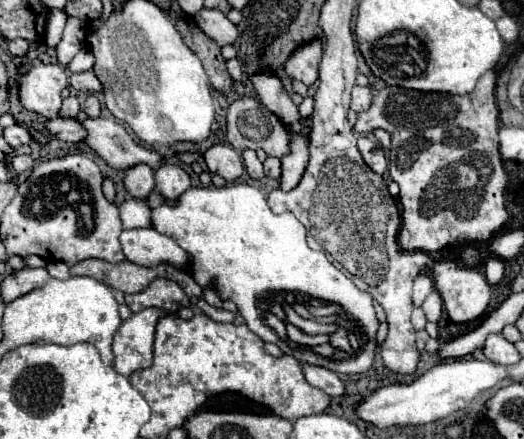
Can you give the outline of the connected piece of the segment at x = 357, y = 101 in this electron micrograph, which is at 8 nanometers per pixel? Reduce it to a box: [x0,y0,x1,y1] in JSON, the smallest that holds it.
[352,86,372,112]

